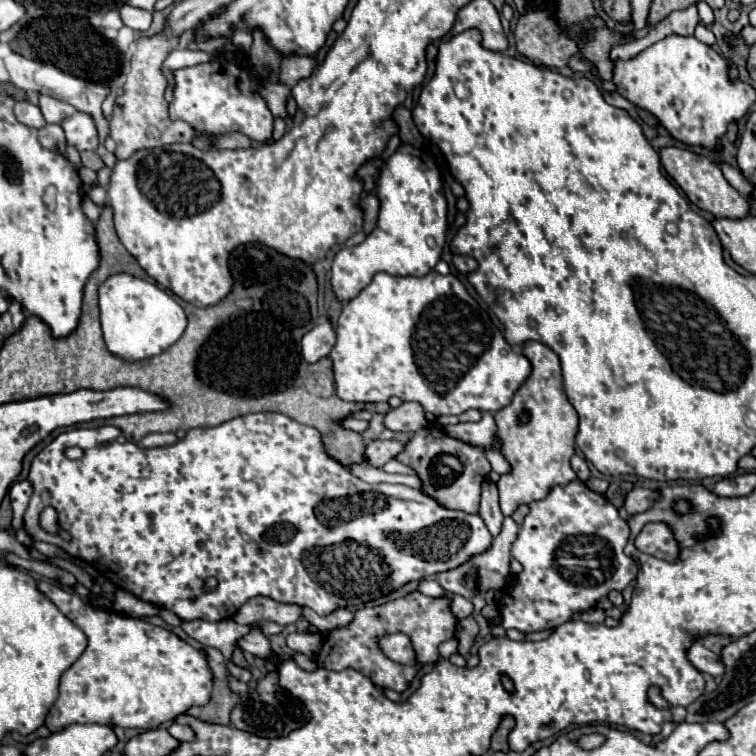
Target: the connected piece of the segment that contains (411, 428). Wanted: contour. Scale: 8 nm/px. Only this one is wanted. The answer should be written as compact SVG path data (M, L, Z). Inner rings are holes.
M404 402L384 414L384 428L392 432L416 432L428 424L426 414L418 402Z

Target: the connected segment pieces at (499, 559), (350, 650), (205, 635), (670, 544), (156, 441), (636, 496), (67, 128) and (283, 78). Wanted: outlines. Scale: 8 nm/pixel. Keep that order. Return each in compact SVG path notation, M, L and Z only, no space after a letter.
M510 516L504 518L502 532L492 540L492 546L488 550L484 550L484 554L476 554L476 556L468 558L468 562L460 564L458 568L442 572L438 576L440 586L450 594L460 594L468 600L472 600L476 594L482 594L488 590L502 590L506 586L506 578L510 574L510 546L516 540L516 534L518 534L518 524Z
M414 592L404 598L380 604L380 606L362 608L354 614L354 620L348 626L336 628L336 630L330 630L328 634L324 634L322 648L316 656L316 662L320 668L326 668L326 670L354 668L354 670L362 672L366 678L370 678L378 688L392 688L396 692L404 692L414 678L414 666L404 666L404 664L398 664L398 662L392 662L390 658L386 658L378 648L378 640L382 636L388 636L394 632L406 634L412 640L412 646L416 652L416 664L422 668L424 664L438 662L438 658L440 658L438 646L444 640L450 640L454 636L454 630L456 630L456 618L450 610L448 598L444 598L444 596L428 598L428 596Z
M232 618L208 622L208 620L192 620L182 622L182 630L198 642L208 642L208 646L218 648L226 660L230 660L232 650L236 648L238 638L250 632L250 626L236 624Z
M646 524L636 538L636 548L662 560L678 560L678 542L666 524Z
M152 433L144 436L138 446L140 448L158 448L158 446L169 446L175 444L178 438L174 433Z
M634 488L626 494L624 498L624 508L628 510L628 514L638 514L644 512L652 506L654 498L658 498L656 490L648 490L648 488Z
M76 112L72 118L66 118L60 126L66 134L66 142L74 146L78 152L98 148L98 132L94 120L88 114Z
M290 56L280 62L280 82L286 86L296 86L298 80L308 78L316 68L316 56Z

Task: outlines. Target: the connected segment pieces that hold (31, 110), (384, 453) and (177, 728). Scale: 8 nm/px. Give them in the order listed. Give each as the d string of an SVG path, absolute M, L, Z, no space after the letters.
M22 100L22 102L16 102L14 104L14 114L16 114L16 120L26 124L26 126L32 126L32 128L42 128L46 124L44 116L40 114L40 108L30 104L28 100Z
M374 440L368 442L366 450L364 450L364 458L370 466L374 468L382 468L388 460L392 460L400 450L404 448L402 442L398 440Z
M172 722L166 730L168 730L176 740L180 740L180 742L190 742L190 740L194 740L194 732L192 732L188 726L182 726L182 724Z

